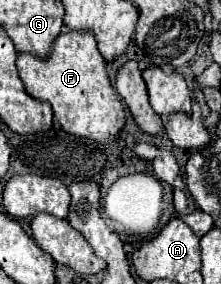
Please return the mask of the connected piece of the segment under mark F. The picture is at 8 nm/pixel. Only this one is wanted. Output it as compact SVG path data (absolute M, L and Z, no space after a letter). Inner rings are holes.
M62 33L46 61L38 61L28 53L22 53L18 55L16 65L26 93L38 101L50 103L54 119L68 135L84 137L100 145L114 143L118 139L126 113L118 93L110 85L106 63L102 63L92 33Z

